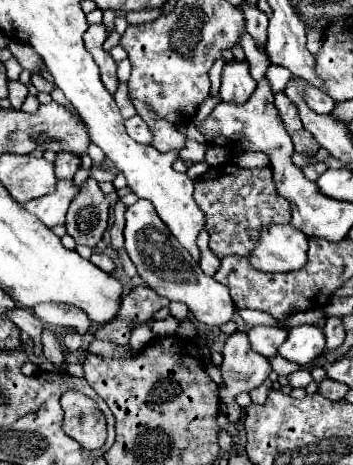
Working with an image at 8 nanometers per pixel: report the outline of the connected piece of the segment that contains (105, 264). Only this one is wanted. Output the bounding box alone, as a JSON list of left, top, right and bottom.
[90,253,116,273]

